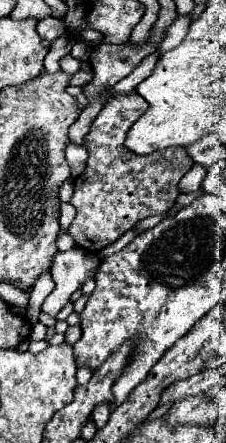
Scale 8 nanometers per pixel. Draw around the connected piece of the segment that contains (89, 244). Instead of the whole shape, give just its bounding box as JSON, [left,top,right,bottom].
[68,93,194,253]

